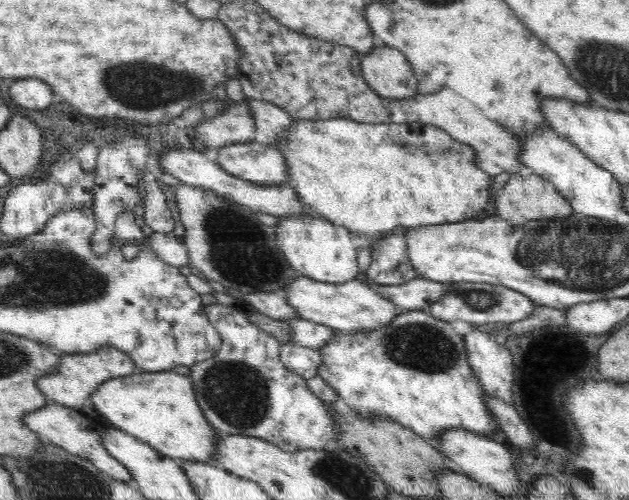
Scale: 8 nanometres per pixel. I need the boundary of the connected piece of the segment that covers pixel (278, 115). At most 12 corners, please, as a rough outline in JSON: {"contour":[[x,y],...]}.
{"contour":[[251,98],[254,142],[272,144],[294,119],[282,108]]}

